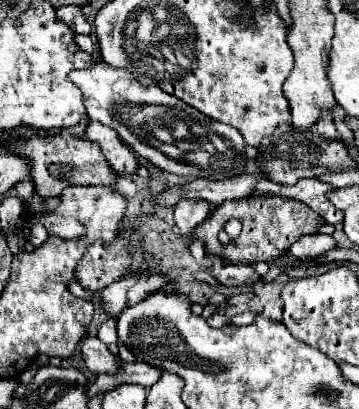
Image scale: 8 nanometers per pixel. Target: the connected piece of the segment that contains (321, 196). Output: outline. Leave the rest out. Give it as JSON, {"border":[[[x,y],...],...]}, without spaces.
{"border":[[[300,179],[296,185],[280,185],[274,181],[260,181],[256,187],[256,193],[276,193],[280,197],[298,197],[304,201],[312,211],[322,215],[330,225],[338,227],[343,222],[343,212],[332,205],[328,199],[328,193],[332,193],[336,187],[324,181],[316,179]]]}

